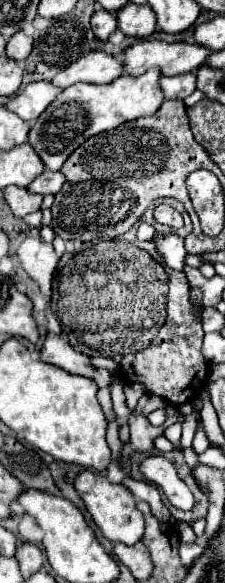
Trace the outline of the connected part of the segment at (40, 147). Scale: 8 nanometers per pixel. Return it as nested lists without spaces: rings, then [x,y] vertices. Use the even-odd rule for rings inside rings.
[[[147,69],[139,77],[121,75],[107,85],[75,83],[63,89],[55,97],[55,101],[45,109],[45,113],[41,113],[37,121],[31,125],[27,137],[29,145],[41,157],[45,169],[59,171],[61,165],[65,163],[65,157],[69,157],[69,153],[73,153],[73,149],[77,149],[89,137],[101,131],[115,129],[125,121],[153,115],[159,109],[161,101],[165,99],[159,87],[159,77],[161,73],[157,73],[157,69]]]

